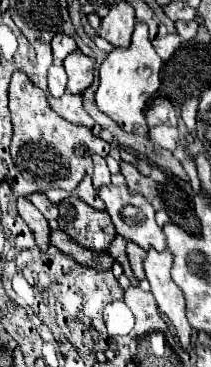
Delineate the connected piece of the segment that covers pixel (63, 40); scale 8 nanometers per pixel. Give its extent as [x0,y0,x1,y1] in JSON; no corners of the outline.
[51,33,77,63]

